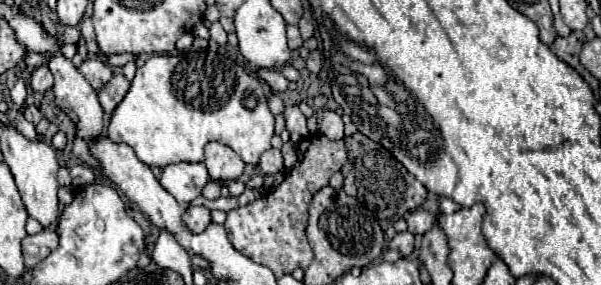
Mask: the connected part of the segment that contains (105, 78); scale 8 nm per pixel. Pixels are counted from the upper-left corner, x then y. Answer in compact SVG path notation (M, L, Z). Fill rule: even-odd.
M85 60L79 70L85 76L85 80L91 84L93 90L101 90L113 78L111 66L107 66L101 60Z

